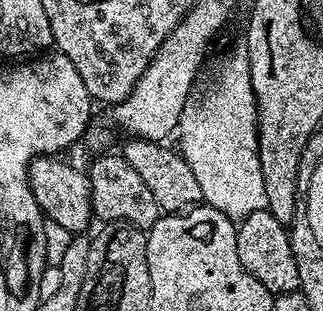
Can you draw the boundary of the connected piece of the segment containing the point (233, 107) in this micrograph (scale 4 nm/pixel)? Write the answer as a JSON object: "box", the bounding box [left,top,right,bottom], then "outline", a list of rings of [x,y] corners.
{"box":[176,55,267,222],"outline":[[[245,55],[230,56],[222,64],[222,69],[215,76],[214,81],[207,86],[202,92],[202,100],[191,98],[186,103],[182,111],[182,117],[176,129],[177,151],[181,152],[184,159],[188,162],[188,166],[192,166],[192,174],[196,174],[196,182],[200,182],[200,190],[202,191],[202,199],[209,207],[220,210],[220,214],[224,214],[235,222],[241,222],[248,214],[256,214],[256,210],[267,210],[266,195],[264,194],[264,174],[260,174],[260,154],[258,153],[258,100],[254,96],[252,90],[252,78],[250,77],[250,67],[246,61]]]}

